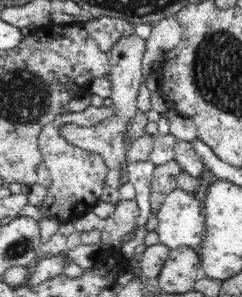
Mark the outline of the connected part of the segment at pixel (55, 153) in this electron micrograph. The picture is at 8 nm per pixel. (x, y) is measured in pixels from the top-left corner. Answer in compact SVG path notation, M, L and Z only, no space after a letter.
M89 105L83 111L67 112L60 114L54 122L44 127L41 135L38 136L38 145L44 158L44 163L52 176L52 183L49 186L47 195L39 208L45 208L47 218L59 220L61 223L73 222L75 218L83 216L93 210L93 207L100 200L105 186L107 176L107 165L103 157L97 153L89 152L73 146L61 135L61 128L67 124L75 124L79 127L95 127L105 118L113 114L112 108L93 107Z

